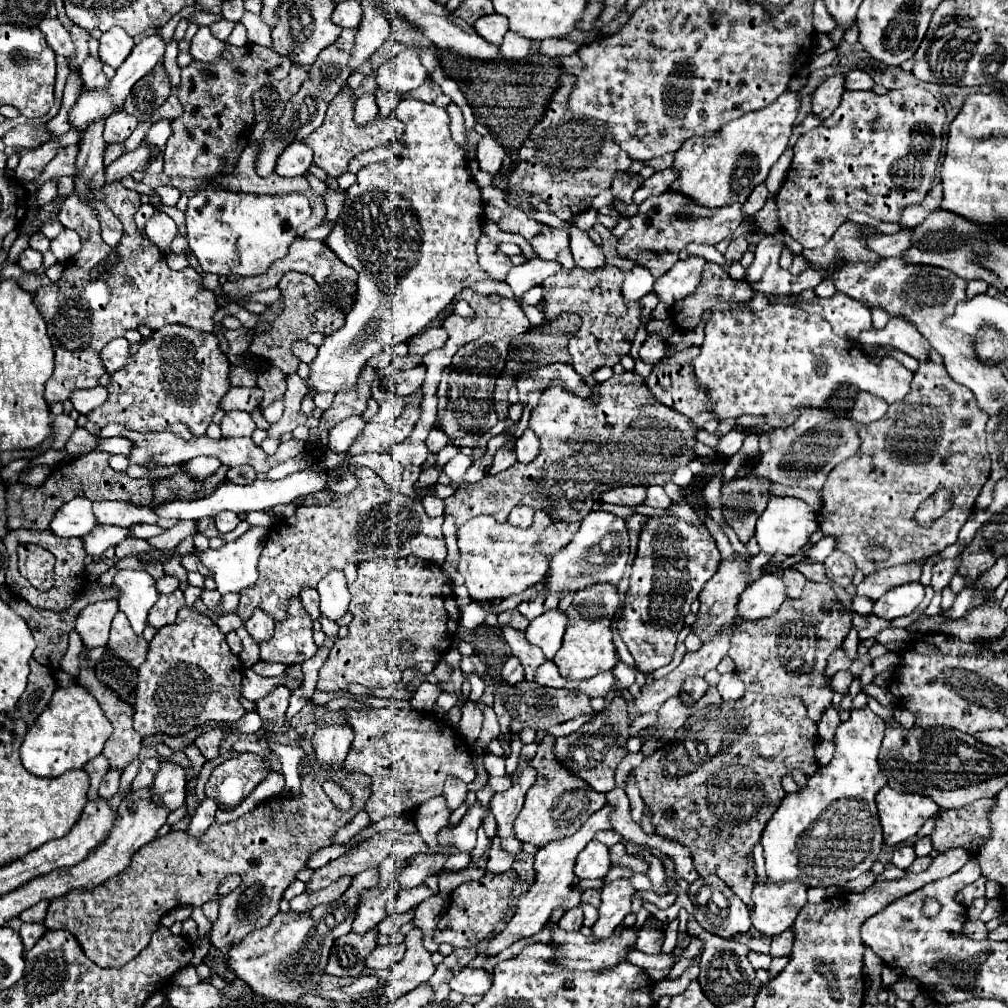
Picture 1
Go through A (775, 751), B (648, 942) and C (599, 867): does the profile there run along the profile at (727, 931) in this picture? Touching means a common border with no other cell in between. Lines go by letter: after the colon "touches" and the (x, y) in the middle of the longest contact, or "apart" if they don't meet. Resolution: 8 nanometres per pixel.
A: touches (742, 901)
B: apart
C: apart

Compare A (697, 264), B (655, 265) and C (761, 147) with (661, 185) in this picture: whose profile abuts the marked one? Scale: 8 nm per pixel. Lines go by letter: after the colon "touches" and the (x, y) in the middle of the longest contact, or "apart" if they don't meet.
A: apart
B: touches (653, 196)
C: touches (674, 179)

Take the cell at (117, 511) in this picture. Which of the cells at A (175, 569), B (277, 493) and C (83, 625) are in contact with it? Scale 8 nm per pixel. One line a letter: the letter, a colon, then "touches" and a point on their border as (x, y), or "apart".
A: apart
B: touches (155, 512)
C: apart

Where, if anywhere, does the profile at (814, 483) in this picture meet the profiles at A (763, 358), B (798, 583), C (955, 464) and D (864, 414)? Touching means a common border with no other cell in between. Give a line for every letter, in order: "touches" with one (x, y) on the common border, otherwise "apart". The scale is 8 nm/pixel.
A: touches (798, 417)
B: apart
C: touches (843, 461)
D: touches (854, 421)

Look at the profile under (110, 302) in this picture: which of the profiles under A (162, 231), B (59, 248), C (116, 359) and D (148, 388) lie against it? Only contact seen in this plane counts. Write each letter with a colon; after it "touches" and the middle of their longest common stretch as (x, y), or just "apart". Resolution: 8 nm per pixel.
A: touches (154, 244)
B: touches (79, 241)
C: touches (103, 347)
D: touches (183, 325)

